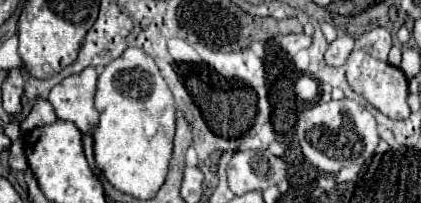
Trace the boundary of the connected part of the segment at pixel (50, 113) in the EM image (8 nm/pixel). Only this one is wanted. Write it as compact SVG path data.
M37 100L33 110L23 120L23 130L33 130L33 128L47 126L47 124L53 124L53 122L57 122L57 114L55 114L53 106L47 100Z

